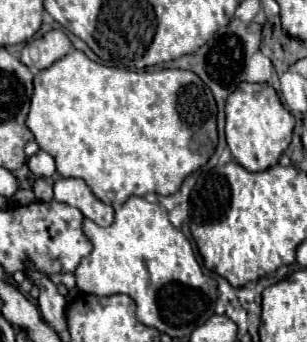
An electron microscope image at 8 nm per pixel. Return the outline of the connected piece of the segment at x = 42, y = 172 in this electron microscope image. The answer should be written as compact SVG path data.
M37 151L27 159L27 165L35 177L51 177L55 173L55 161L49 153Z

